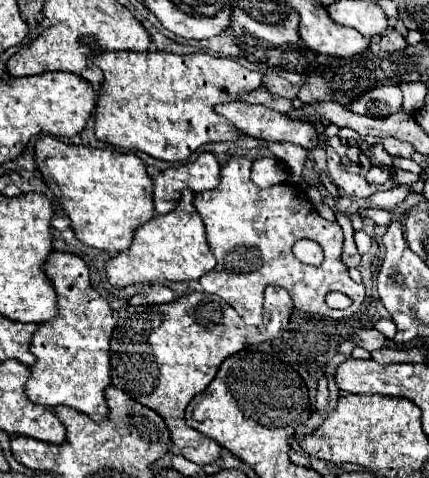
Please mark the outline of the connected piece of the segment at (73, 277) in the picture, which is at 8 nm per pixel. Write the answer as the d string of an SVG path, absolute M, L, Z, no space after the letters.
M50 252L44 270L56 290L58 314L40 324L32 336L30 350L36 356L36 362L28 366L30 380L24 384L24 394L34 404L46 408L64 404L90 416L94 422L100 422L100 418L106 418L108 414L102 390L110 386L108 342L116 318L112 316L108 302L90 286L88 266L82 258L66 252Z

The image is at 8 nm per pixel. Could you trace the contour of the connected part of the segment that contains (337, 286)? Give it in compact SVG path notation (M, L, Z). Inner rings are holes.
M230 158L220 168L220 184L214 190L194 194L192 204L204 222L208 246L216 256L216 268L198 280L202 290L226 300L249 326L262 325L264 288L270 284L288 290L294 306L302 312L330 318L356 314L364 302L364 286L354 282L348 276L348 268L340 262L342 228L336 222L324 220L312 208L306 192L292 182L258 188L250 180L250 168L252 162L248 158ZM302 238L316 240L324 248L326 258L320 266L302 264L292 254L292 244ZM332 290L346 294L352 304L346 310L330 310L324 296Z

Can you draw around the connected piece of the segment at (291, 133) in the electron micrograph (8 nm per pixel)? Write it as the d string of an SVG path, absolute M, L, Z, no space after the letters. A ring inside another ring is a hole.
M236 100L236 102L214 106L214 112L224 116L226 120L230 120L242 134L252 136L252 138L260 138L260 140L266 140L266 142L292 142L292 144L298 144L298 146L302 146L306 150L310 150L310 148L314 148L318 144L316 130L314 130L314 126L310 122L292 120L286 114L280 114L280 112L270 110L266 106L250 106L246 102Z

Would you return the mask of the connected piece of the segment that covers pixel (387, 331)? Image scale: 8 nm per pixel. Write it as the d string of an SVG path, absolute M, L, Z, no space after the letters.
M382 318L382 320L378 320L376 324L374 324L374 328L380 332L380 334L384 334L386 338L394 338L394 334L396 334L396 326L394 326L394 320L388 320L388 318Z

